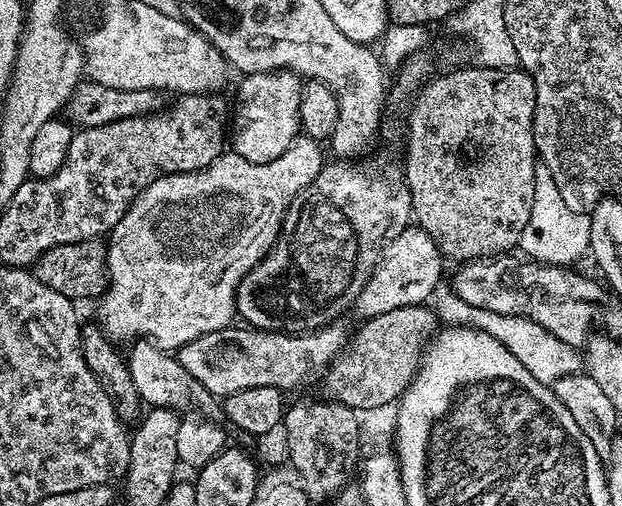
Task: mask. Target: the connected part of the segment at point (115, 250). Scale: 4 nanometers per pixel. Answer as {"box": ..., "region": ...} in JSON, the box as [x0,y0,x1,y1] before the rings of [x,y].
{"box":[99,133,327,353],"region":[[[301,133],[281,156],[276,157],[273,161],[267,161],[266,164],[255,164],[234,153],[222,153],[205,168],[177,175],[161,176],[151,186],[145,188],[130,203],[127,213],[119,221],[119,225],[115,225],[107,236],[105,263],[109,267],[109,286],[99,299],[99,304],[101,303],[99,323],[105,334],[117,341],[120,339],[148,340],[157,344],[165,352],[173,353],[178,347],[187,345],[187,341],[195,341],[195,337],[199,337],[203,333],[215,333],[215,329],[230,326],[237,315],[237,287],[241,283],[242,277],[260,261],[262,255],[267,254],[273,248],[277,234],[281,231],[281,223],[285,220],[285,210],[300,191],[307,189],[307,185],[311,185],[311,181],[315,181],[315,177],[319,177],[321,168],[325,166],[327,159],[326,156],[321,156],[321,147],[322,144],[318,140]]]}

